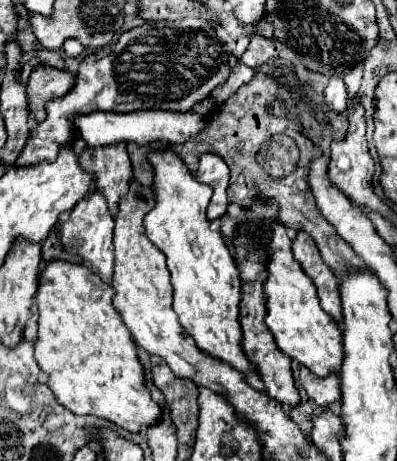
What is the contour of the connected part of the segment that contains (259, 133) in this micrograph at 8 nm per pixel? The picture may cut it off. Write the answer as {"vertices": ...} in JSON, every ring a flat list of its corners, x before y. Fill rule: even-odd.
{"vertices":[[258,72,248,84,244,84,234,96,230,96,226,102,218,104,214,112,210,112,204,120,206,126,186,140,184,144,170,146,162,142,150,142,146,146,138,144,128,144,128,154,132,160,132,172,136,180,148,188,152,188,154,182,154,168,148,162,148,152,154,150,164,150,166,146,176,152,182,162,188,166,188,170,194,174,198,166,198,156,202,152,216,152,230,168,230,186,228,186,228,200,236,202,238,206,248,206,252,204,252,198,256,194,262,194,268,200,276,200,280,206,280,224,292,230,304,230,308,232,314,240,316,246,324,258,324,262,334,270,336,278,342,278,348,270,368,270,366,262,352,250,352,246,338,236,334,226,322,216,318,210,314,196,310,192,308,184,308,164,310,160,318,154,318,148,302,136,300,124,296,120,296,108,292,104,288,106,290,118,278,118,268,114,268,102,272,100,282,100,284,104,288,102,288,90,272,76],[198,144,198,148,196,148]]}

